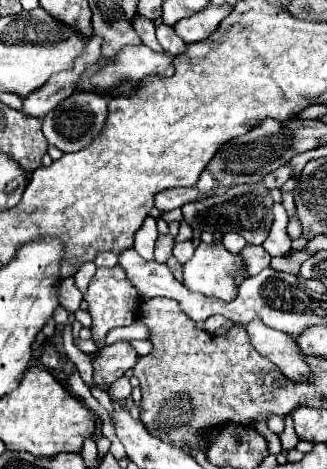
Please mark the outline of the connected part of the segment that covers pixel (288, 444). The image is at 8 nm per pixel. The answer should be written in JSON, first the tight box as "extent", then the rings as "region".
{"extent":[279,416,297,450],"region":[[[287,416],[287,424],[285,424],[285,430],[283,430],[283,434],[279,436],[281,438],[281,444],[283,444],[283,448],[285,450],[291,450],[291,448],[295,448],[295,444],[297,444],[297,434],[295,434],[295,430],[293,430],[293,420]]]}

